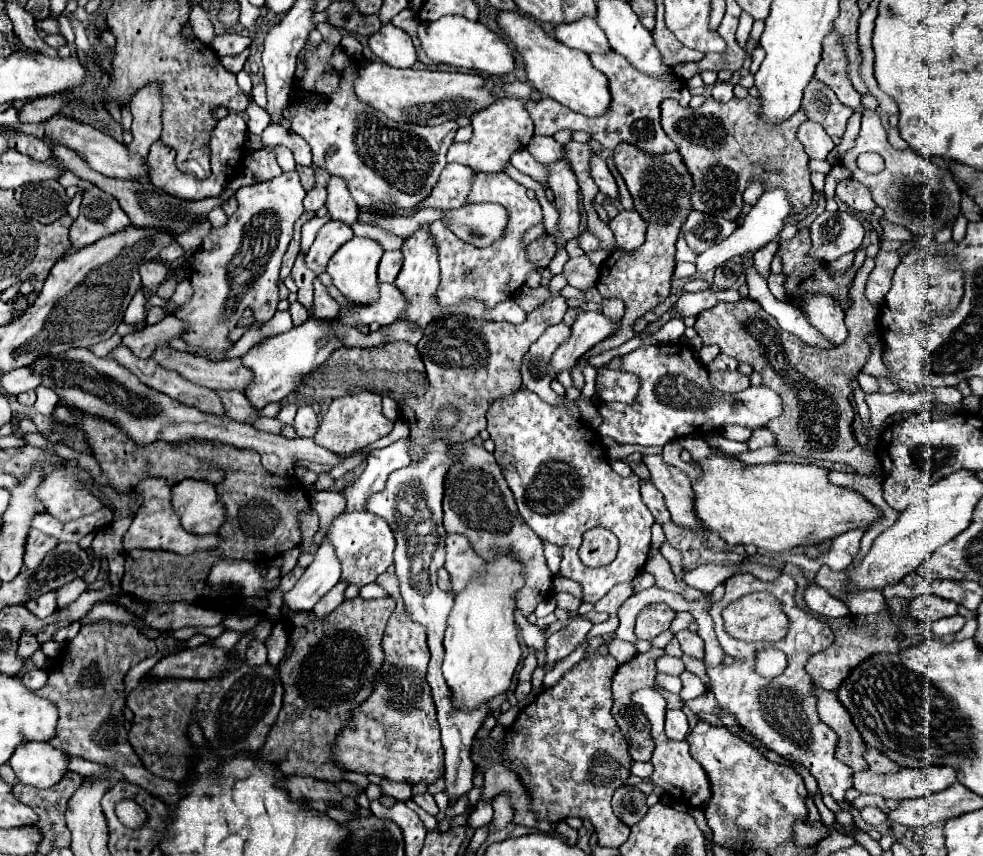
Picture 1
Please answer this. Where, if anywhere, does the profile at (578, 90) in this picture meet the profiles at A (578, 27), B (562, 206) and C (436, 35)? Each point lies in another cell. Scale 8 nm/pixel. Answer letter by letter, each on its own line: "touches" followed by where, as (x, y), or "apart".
A: touches (569, 46)
B: apart
C: touches (508, 41)

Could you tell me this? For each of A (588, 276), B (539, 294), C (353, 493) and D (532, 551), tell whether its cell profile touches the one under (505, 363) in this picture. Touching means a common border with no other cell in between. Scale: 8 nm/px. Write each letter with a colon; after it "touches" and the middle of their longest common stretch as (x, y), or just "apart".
A: touches (565, 279)
B: touches (542, 301)
C: touches (410, 447)
D: touches (467, 440)

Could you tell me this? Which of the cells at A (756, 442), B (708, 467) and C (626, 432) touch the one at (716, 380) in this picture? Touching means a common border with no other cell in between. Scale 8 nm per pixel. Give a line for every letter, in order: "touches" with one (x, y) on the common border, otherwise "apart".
A: apart
B: apart
C: touches (722, 391)

